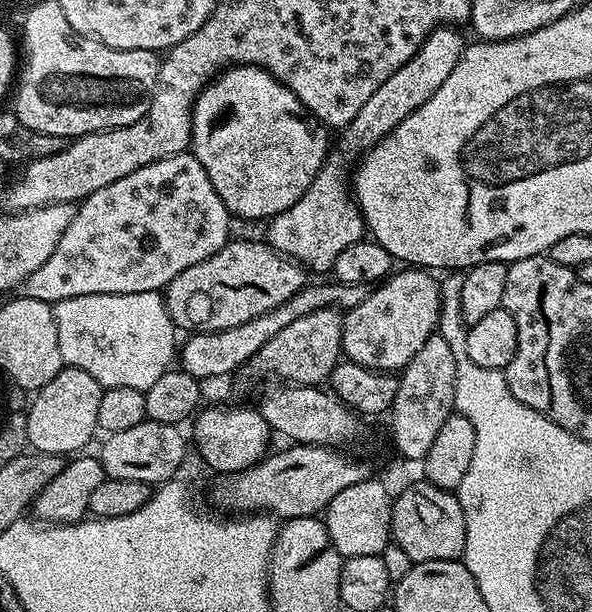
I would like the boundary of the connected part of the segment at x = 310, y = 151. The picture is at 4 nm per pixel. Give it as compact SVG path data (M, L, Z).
M230 66L221 70L196 96L196 102L192 106L190 153L202 164L202 168L206 168L206 176L210 176L210 184L214 184L214 192L218 192L218 196L222 196L222 204L226 204L229 215L236 217L237 214L240 218L271 220L276 214L286 212L286 208L290 208L290 204L298 201L306 192L306 188L310 188L314 176L324 167L324 159L330 153L330 145L328 146L327 140L324 139L323 132L325 133L304 109L298 96L294 96L294 92L290 92L290 88L282 85L268 71L261 69L260 66Z

